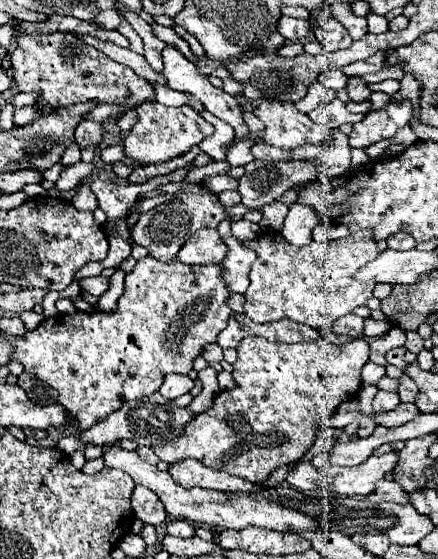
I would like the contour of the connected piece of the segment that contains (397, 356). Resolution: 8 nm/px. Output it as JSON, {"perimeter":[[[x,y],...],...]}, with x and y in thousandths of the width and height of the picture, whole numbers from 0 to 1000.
{"perimeter":[[[902,623],[902,626],[888,626],[881,633],[884,651],[893,651],[897,655],[911,655],[916,662],[925,662],[925,655],[934,651],[934,648],[947,648],[952,640],[947,640],[947,633],[943,630],[934,630],[929,623]]]}

